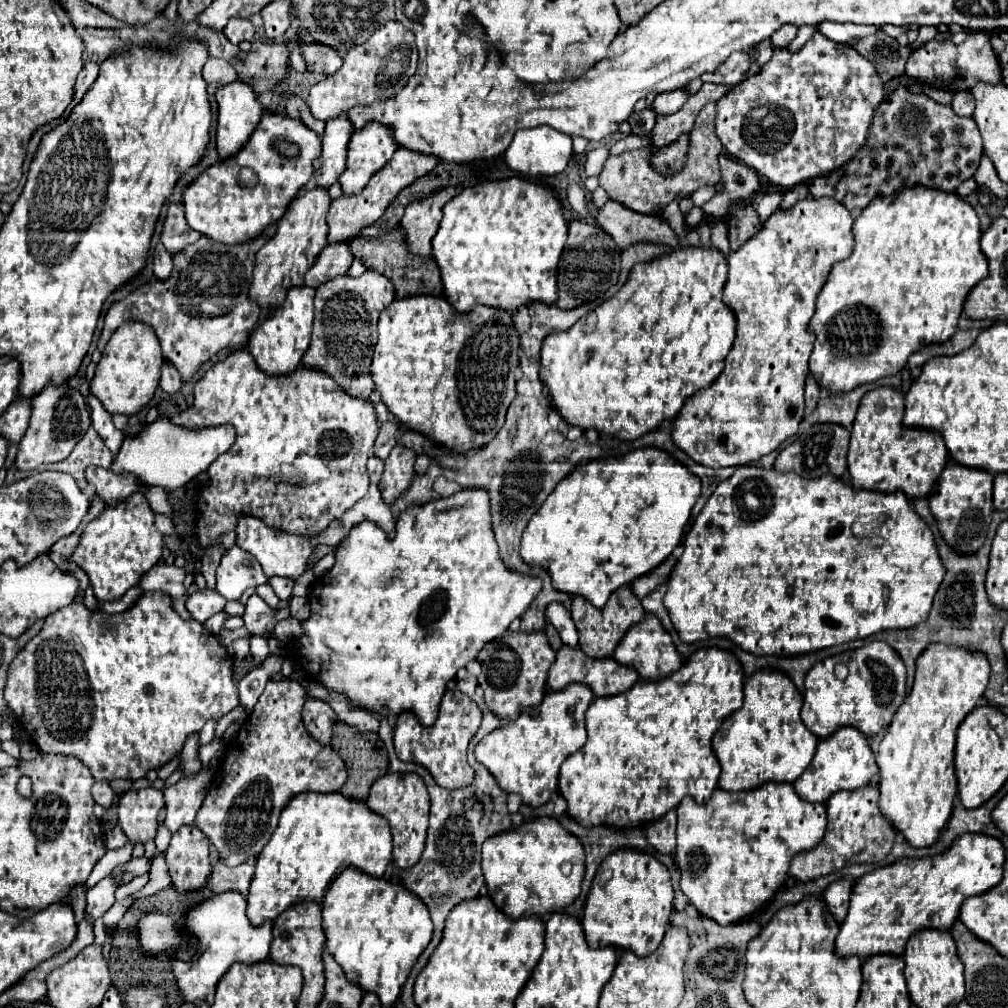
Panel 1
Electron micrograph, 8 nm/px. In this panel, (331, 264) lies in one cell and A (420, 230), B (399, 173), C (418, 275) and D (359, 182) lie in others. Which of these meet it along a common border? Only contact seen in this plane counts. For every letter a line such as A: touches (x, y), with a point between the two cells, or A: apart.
A: apart
B: touches (338, 242)
C: touches (350, 251)
D: apart

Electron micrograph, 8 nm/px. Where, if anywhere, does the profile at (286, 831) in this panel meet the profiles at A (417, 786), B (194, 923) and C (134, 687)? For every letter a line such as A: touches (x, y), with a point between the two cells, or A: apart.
A: touches (386, 822)
B: touches (249, 918)
C: apart

